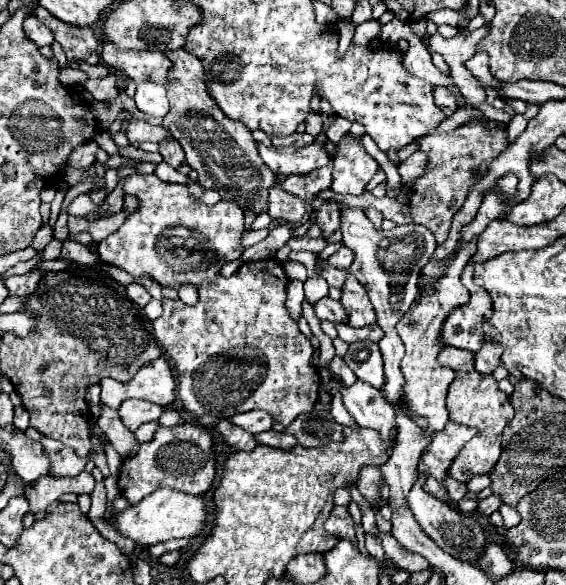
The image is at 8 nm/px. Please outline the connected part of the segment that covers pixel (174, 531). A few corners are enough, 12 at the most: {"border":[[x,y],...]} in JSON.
{"border":[[160,488],[118,512],[140,546],[200,536],[206,500]]}

